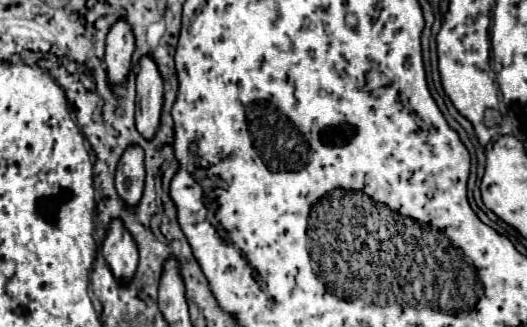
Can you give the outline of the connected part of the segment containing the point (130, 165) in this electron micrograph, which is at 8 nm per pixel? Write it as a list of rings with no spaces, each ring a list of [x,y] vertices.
[[[129,147],[119,165],[115,175],[115,189],[127,207],[137,207],[143,195],[143,181],[145,181],[145,165],[143,165],[143,149]]]

